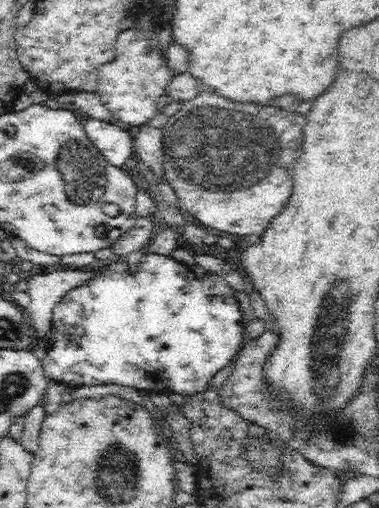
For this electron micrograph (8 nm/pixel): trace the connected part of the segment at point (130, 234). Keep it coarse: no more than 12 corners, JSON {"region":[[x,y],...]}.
{"region":[[137,217],[111,250],[114,260],[147,248],[153,232],[151,218]]}

